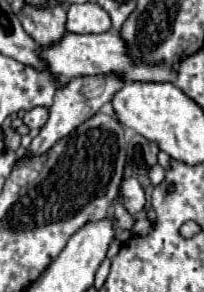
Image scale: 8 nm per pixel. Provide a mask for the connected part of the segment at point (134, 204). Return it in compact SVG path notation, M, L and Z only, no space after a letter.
M123 178L119 184L119 194L123 198L123 204L131 214L137 214L145 206L145 192L137 178Z

